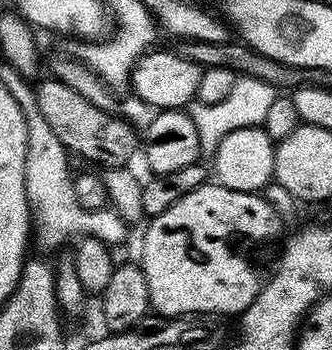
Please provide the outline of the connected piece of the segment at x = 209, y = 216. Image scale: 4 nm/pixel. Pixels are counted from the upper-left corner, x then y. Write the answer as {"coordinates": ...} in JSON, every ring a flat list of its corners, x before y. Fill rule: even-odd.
{"coordinates":[[208,181,202,187,193,189,193,193,185,193,185,197,181,197,181,201,177,201,177,205,169,205,169,209,165,209,165,213,154,216,150,220,151,223,143,231,143,259,141,258,141,266,145,273,145,281,149,285,149,297,151,298,151,311,156,315,190,315,192,317,215,317,211,315,235,315,242,316,245,309,249,309,249,305,253,305,253,301,257,297,261,286,261,278,259,279,259,271,251,264,251,259,247,256,247,250,250,249,251,243,263,243,266,239,275,239,279,235,279,211,271,203,263,200,262,194,254,191,234,191,233,189,225,189,221,184,214,181]]}

